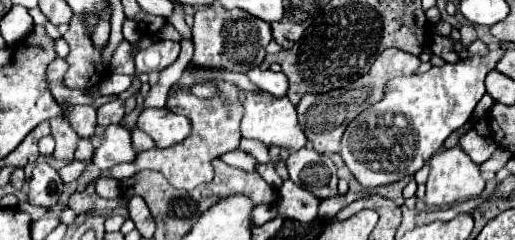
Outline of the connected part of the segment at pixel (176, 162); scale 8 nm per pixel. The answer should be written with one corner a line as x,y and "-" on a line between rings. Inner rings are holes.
190,63
186,67
186,71
182,73
182,77
178,79
178,83
170,89
168,93
168,101
166,101
166,109
168,111
176,111
180,115
186,115
192,121
192,133
178,145
168,147
168,149
148,149
142,151
138,155
138,159
130,165
130,163
120,163
116,167
112,167
106,175
114,177
114,179
124,179
130,177
132,173
138,173
142,169
152,169
152,171
160,171
168,183
176,189
194,189
202,183
210,183
214,177
214,169
212,169
212,159
236,149
240,145
240,119
242,119
242,105
238,103
238,85
228,83
224,79
216,79
216,77
200,77
190,73
192,67
198,67
194,63
-
200,81
214,81
214,85
218,87
220,95
210,97
210,99
200,99
196,95
190,93
190,87
194,83

